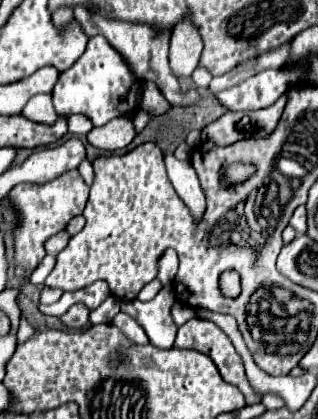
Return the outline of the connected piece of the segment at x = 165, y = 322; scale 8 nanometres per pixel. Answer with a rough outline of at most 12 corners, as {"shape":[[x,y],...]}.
{"shape":[[174,287],[148,303],[122,301],[158,349],[170,349],[178,327],[170,317]]}

